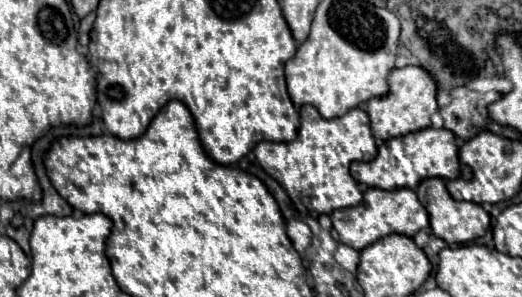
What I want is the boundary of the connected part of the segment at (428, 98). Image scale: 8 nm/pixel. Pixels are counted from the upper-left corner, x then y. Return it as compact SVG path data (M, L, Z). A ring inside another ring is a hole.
M404 66L404 68L394 68L390 72L388 84L390 84L390 90L386 96L368 100L368 116L370 116L372 134L378 140L388 140L388 138L396 138L414 130L428 128L432 114L438 112L436 78L422 66Z

